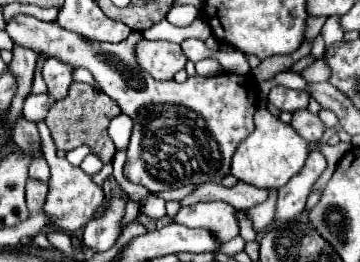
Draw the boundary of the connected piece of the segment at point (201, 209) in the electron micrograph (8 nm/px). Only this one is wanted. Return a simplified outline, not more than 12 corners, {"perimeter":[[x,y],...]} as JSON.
{"perimeter":[[195,203],[173,217],[213,231],[223,243],[239,235],[235,209]]}

